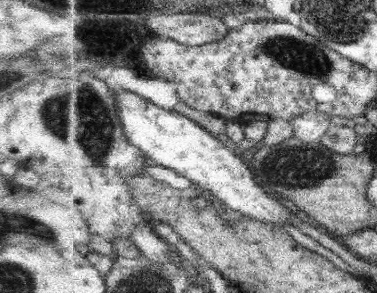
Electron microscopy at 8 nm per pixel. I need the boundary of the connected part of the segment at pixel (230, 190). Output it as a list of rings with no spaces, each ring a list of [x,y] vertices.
[[[116,92],[117,109],[129,141],[145,152],[153,164],[168,167],[178,175],[186,177],[192,185],[211,191],[214,198],[223,200],[229,207],[262,222],[278,226],[289,223],[291,213],[281,201],[273,199],[256,180],[256,174],[241,155],[214,137],[193,119],[176,111],[160,108],[138,93]]]

